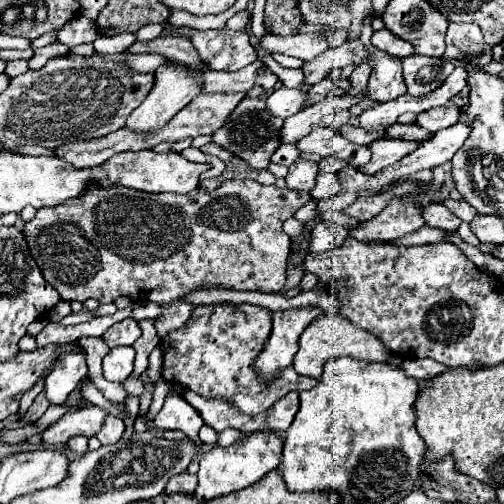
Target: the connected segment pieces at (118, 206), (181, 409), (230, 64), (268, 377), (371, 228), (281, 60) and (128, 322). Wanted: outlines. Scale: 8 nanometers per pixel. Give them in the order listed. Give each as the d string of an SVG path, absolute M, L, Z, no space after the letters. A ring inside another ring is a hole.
M232 179L232 181L224 181L218 189L214 191L192 191L188 195L176 195L176 193L142 193L136 189L128 189L128 187L100 187L98 183L88 183L84 193L80 197L68 199L66 203L60 203L56 207L42 207L36 211L36 217L28 223L24 223L24 237L28 243L28 249L36 261L36 265L40 267L44 279L60 293L62 299L66 301L80 301L84 303L86 299L94 297L100 303L112 303L116 297L126 295L132 301L156 301L160 305L166 307L166 311L156 319L156 329L158 335L164 337L168 335L168 331L174 331L178 327L182 327L188 321L188 315L192 313L194 305L188 305L182 301L182 295L198 289L200 285L218 285L218 287L232 287L232 289L242 289L242 291L262 291L262 293L276 293L284 287L286 281L286 257L290 251L290 243L292 239L284 233L282 225L286 219L290 219L306 201L310 201L310 195L304 191L288 191L288 189L280 189L276 185L262 185L254 179Z
M168 395L162 411L156 415L154 425L162 431L180 429L186 437L198 439L198 431L204 425L200 413L184 401L182 395Z
M168 21L164 23L164 31L170 31L170 35L176 31L178 35L188 37L208 67L216 71L238 71L258 59L246 31L230 31L226 27L202 31L190 27L174 27Z
M320 309L274 311L272 333L254 363L260 383L272 383L282 369L292 365L292 359L300 349L300 335L318 315Z
M392 199L382 213L356 227L350 235L354 239L374 241L374 243L396 241L408 233L414 233L424 225L420 211L422 211L420 205L408 203L404 199Z
M274 54L273 59L285 68L301 69L304 64L304 62L298 58L281 54Z
M124 319L114 323L102 337L108 343L108 347L116 345L134 345L134 341L142 335L138 323L134 319Z

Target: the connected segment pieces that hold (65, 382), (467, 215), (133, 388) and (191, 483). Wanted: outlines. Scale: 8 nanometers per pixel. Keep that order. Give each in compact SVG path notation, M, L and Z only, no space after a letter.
M76 343L74 353L62 353L54 367L52 373L46 377L46 395L52 405L62 405L64 399L78 387L80 379L86 377L86 351L82 349L80 343Z
M448 199L444 205L446 205L456 217L460 217L464 223L470 223L470 221L478 215L478 211L476 211L470 203L466 203L466 201L452 201L452 199Z
M130 375L128 379L124 379L122 387L126 389L128 395L134 395L134 397L140 397L144 393L144 381L140 377L134 377L134 375Z
M180 473L176 477L172 477L166 485L166 493L182 493L182 495L190 495L196 489L196 475L188 475L188 473Z

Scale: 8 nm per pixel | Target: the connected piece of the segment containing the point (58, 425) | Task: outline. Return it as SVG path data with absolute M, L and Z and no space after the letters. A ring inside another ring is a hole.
M86 405L84 409L68 411L56 423L52 423L50 429L42 433L42 443L48 443L48 445L66 443L70 437L76 437L76 435L94 437L104 427L106 417L108 417L108 411L96 405Z

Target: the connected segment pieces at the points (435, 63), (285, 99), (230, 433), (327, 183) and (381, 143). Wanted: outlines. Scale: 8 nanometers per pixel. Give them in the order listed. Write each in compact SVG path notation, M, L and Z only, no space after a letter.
M408 55L402 59L402 67L410 95L426 95L428 91L434 91L454 71L452 61L426 55Z
M286 87L274 89L274 93L266 99L266 111L284 119L302 109L304 97L306 93L302 89L286 89Z
M226 429L220 433L220 439L218 439L218 445L220 447L230 447L232 443L238 443L242 439L246 439L250 433L244 433L240 429Z
M324 173L324 175L318 175L316 187L310 191L310 195L316 199L326 199L328 195L334 195L338 189L340 189L338 175L336 173Z
M378 139L378 141L372 141L370 143L372 159L360 171L372 175L372 173L380 171L382 167L388 167L388 165L400 161L402 157L406 157L408 153L416 151L418 145L420 145L418 141L396 141L396 139Z

